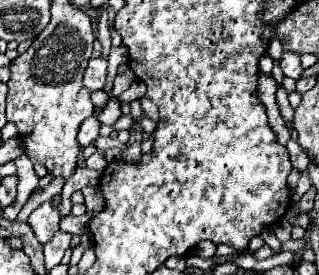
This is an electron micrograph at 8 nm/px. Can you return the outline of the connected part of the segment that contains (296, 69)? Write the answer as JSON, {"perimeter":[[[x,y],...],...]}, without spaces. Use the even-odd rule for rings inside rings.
{"perimeter":[[[285,52],[283,54],[283,60],[281,60],[281,70],[287,78],[293,78],[293,80],[299,80],[303,76],[303,66],[299,62],[299,56],[291,54],[291,52]]]}

